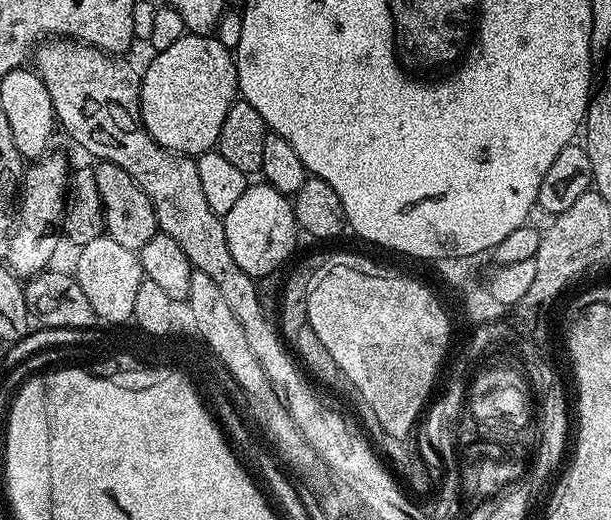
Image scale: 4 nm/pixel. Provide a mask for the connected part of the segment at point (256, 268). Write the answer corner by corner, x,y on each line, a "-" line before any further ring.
266,182
248,183
245,194
237,198
233,210
222,217
225,230
225,242
229,242
229,254
245,270
245,274
268,276
270,272
279,272
282,264
291,256
295,248
295,209
292,201

